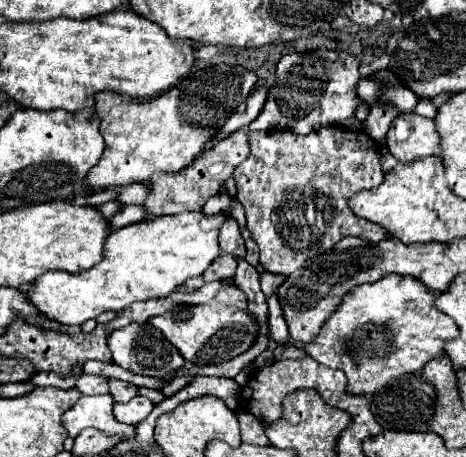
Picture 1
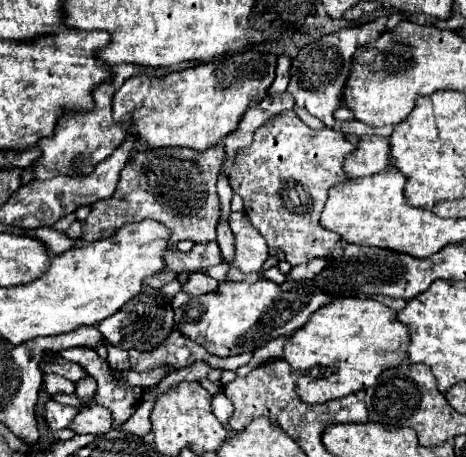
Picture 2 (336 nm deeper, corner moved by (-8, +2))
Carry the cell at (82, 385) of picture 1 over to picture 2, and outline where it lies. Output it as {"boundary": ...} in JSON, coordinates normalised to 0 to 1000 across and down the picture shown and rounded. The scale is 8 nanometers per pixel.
{"boundary":[[[103,818],[90,827],[90,849],[103,858],[103,867],[116,867],[116,862],[159,862],[163,845],[159,836],[142,832],[137,823],[124,823],[124,818]]]}

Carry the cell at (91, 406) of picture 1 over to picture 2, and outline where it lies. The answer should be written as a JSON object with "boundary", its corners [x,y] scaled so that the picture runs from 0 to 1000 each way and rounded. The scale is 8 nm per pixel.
{"boundary":[[[103,875],[103,884],[94,884],[94,919],[103,919],[103,937],[112,937],[112,941],[150,932],[150,923],[159,919],[163,906],[167,906],[163,893],[133,888],[116,875]]]}

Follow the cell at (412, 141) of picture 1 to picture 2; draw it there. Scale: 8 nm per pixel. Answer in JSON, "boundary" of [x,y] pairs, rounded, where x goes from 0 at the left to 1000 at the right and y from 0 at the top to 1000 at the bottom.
{"boundary":[[[777,298],[764,315],[764,333],[738,350],[738,376],[747,389],[798,385],[837,363],[833,341],[833,302],[815,298]]]}

